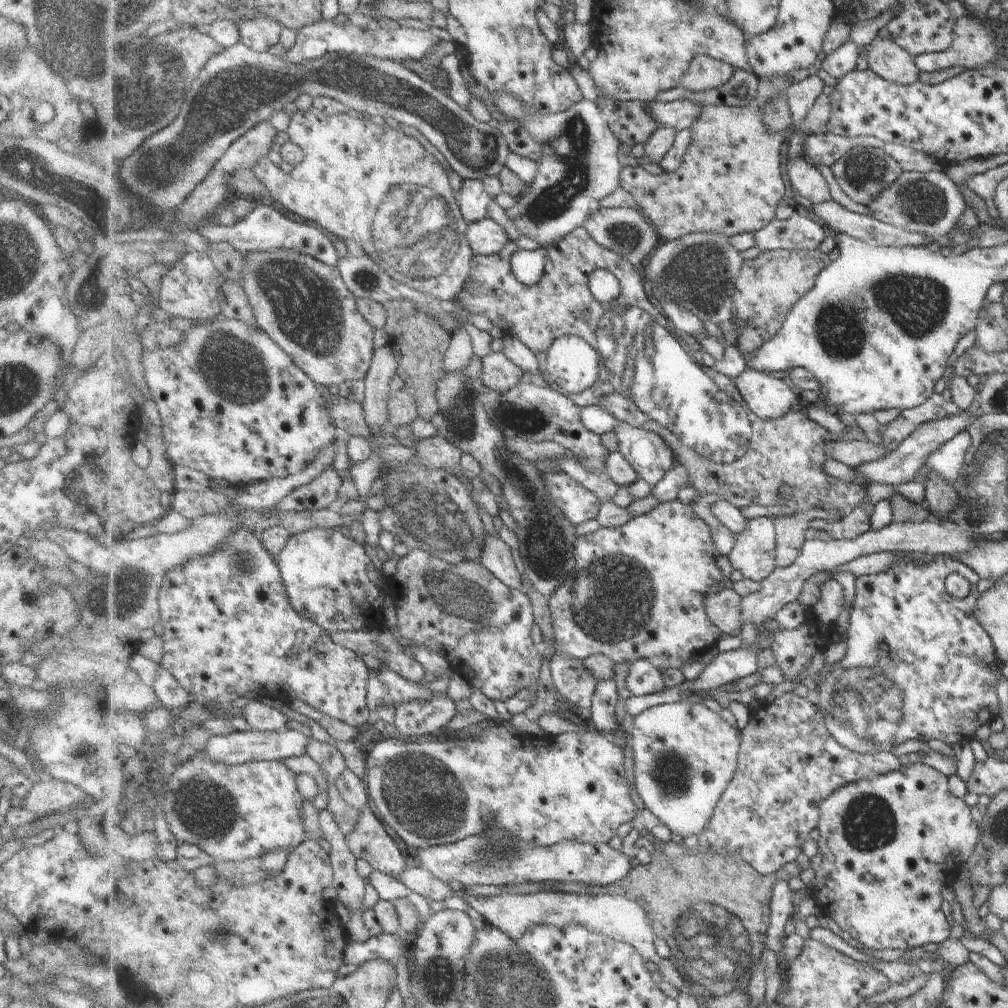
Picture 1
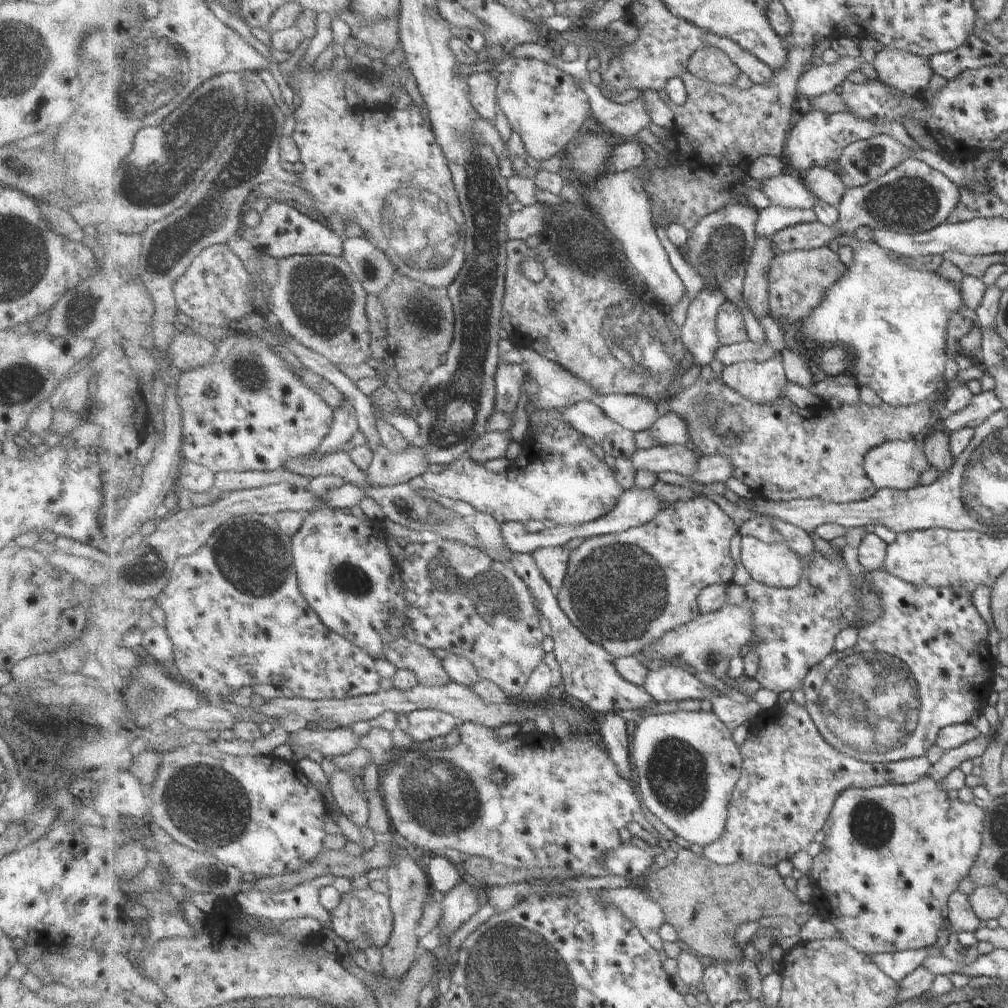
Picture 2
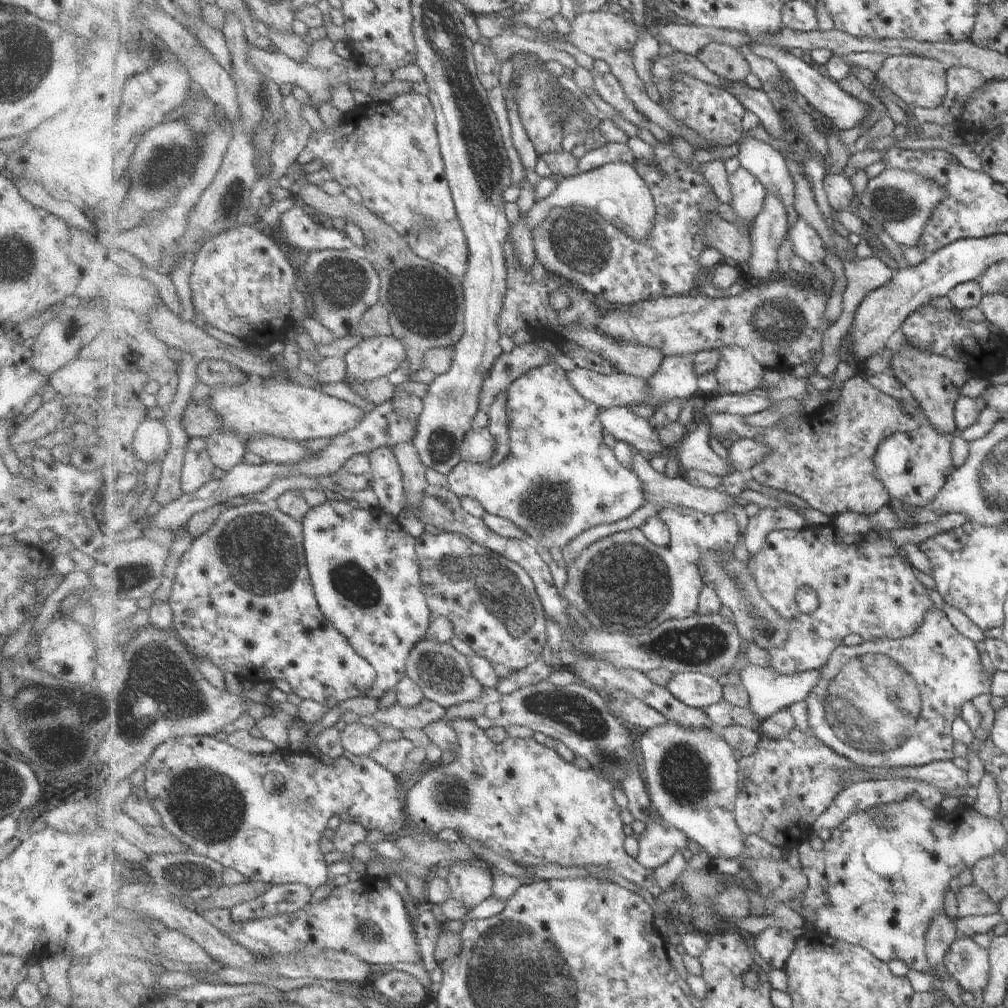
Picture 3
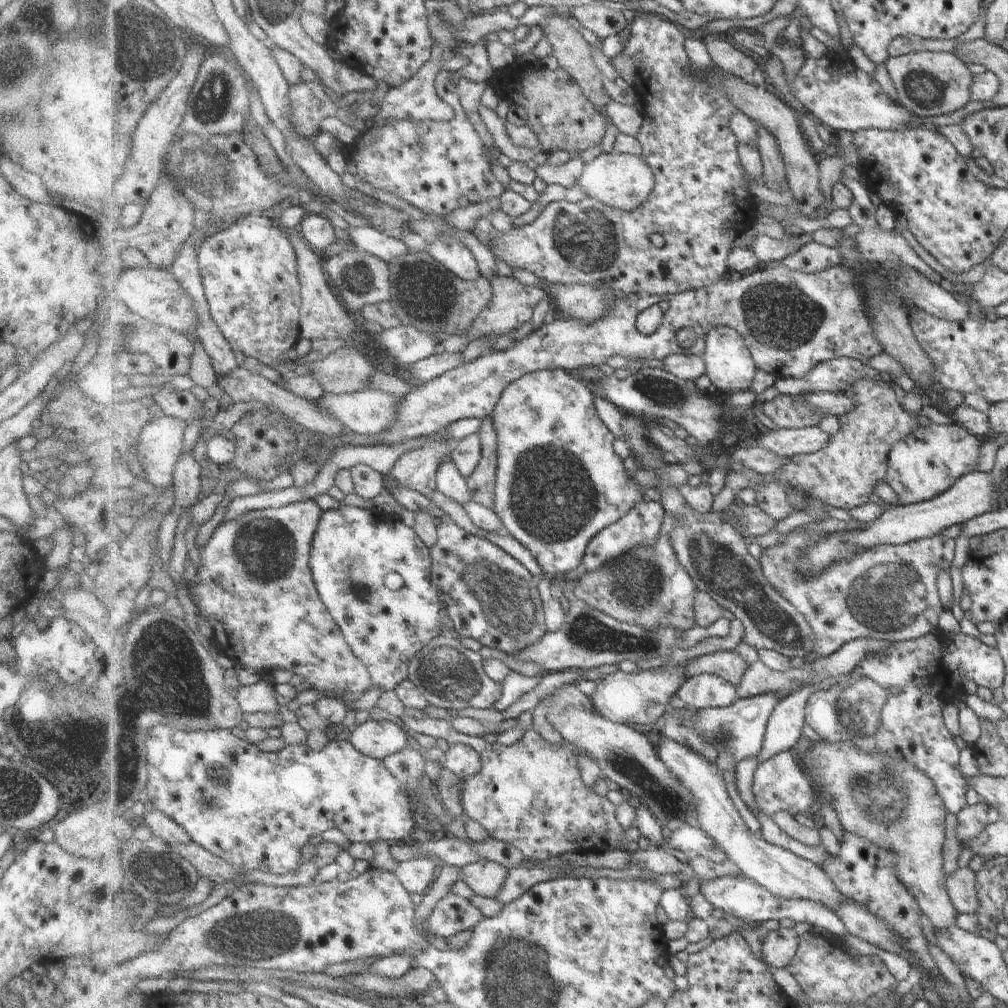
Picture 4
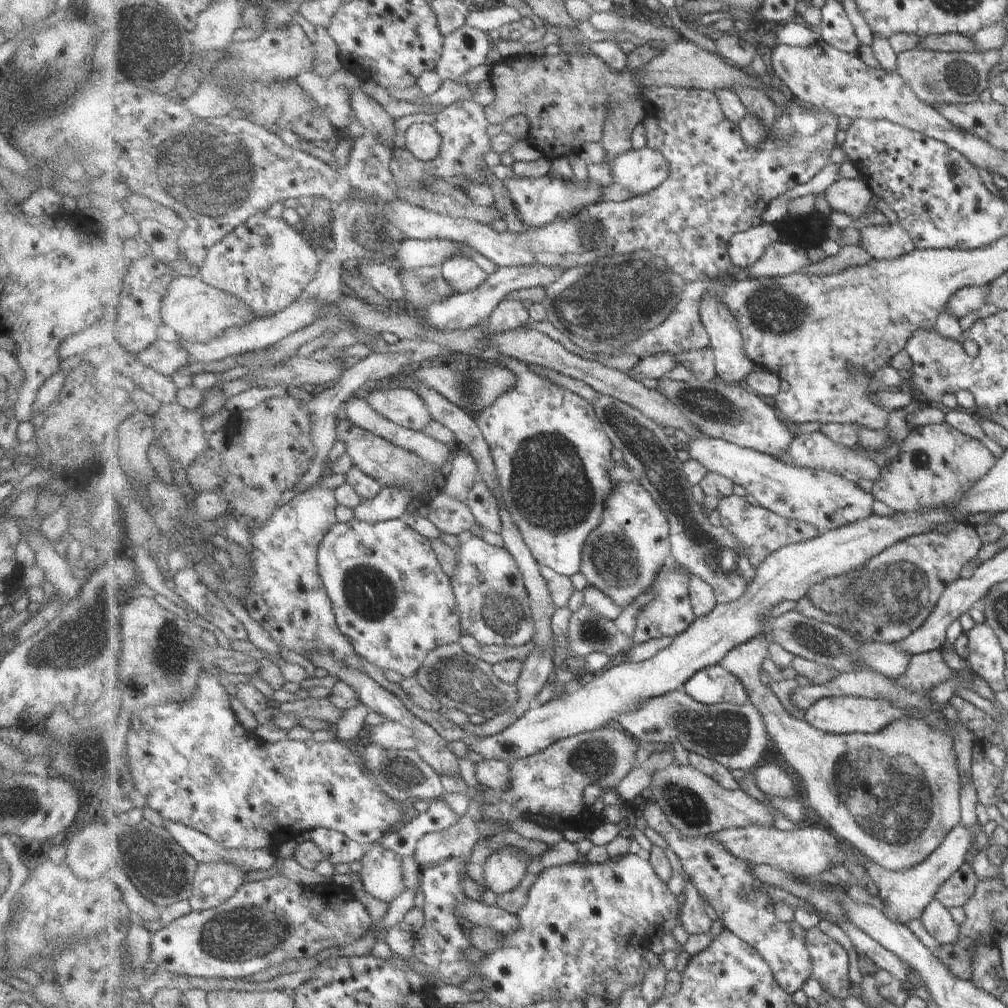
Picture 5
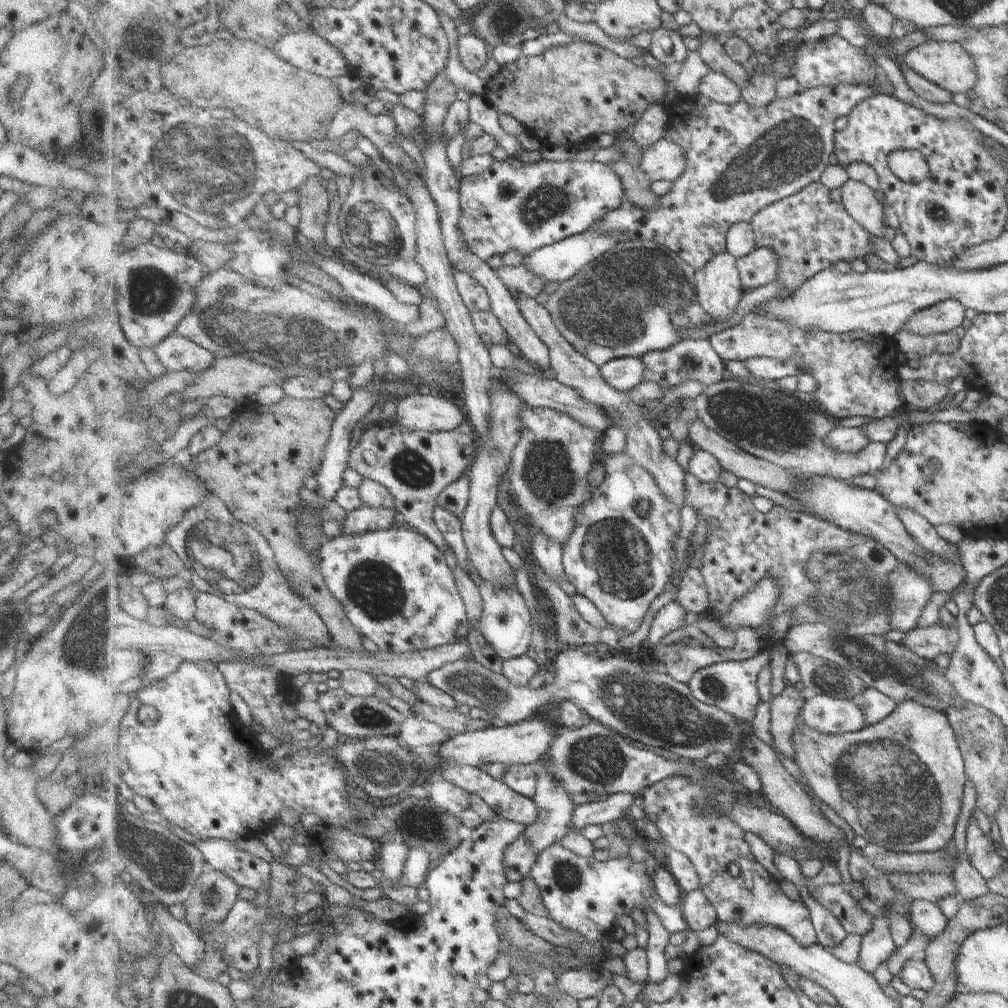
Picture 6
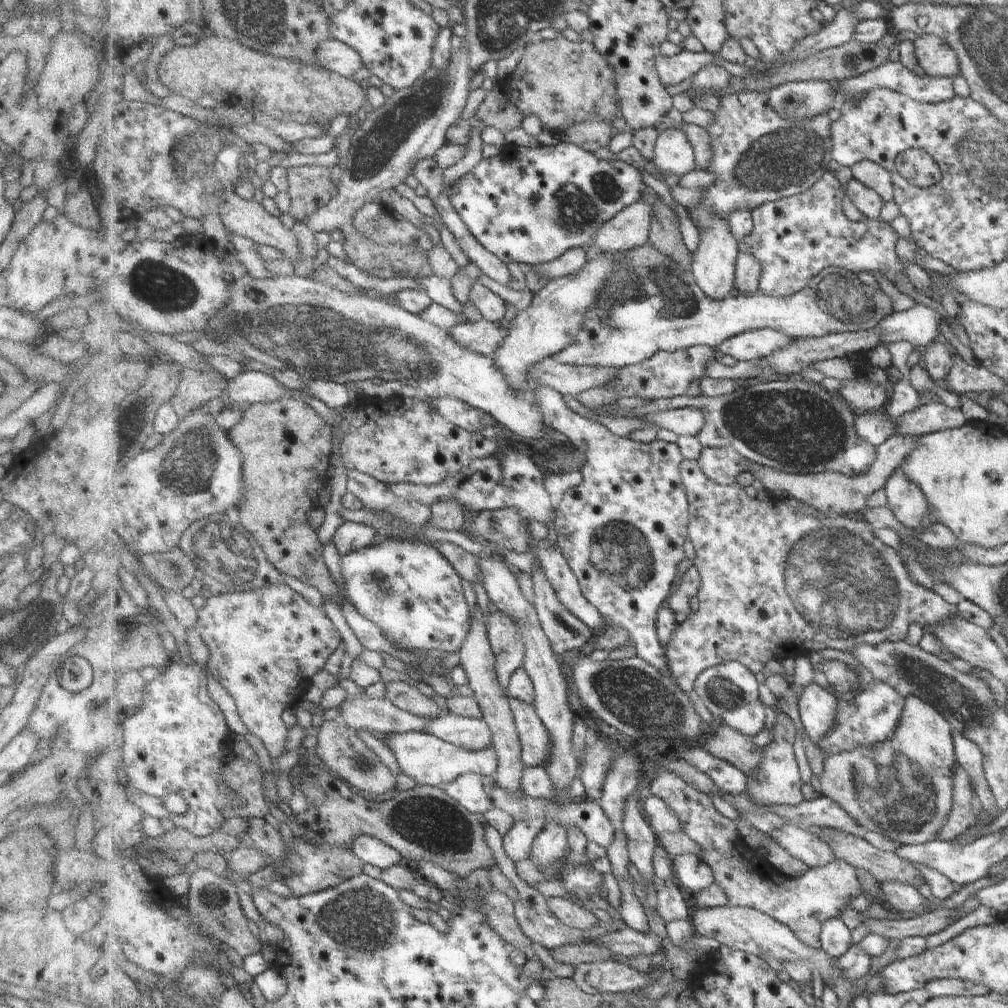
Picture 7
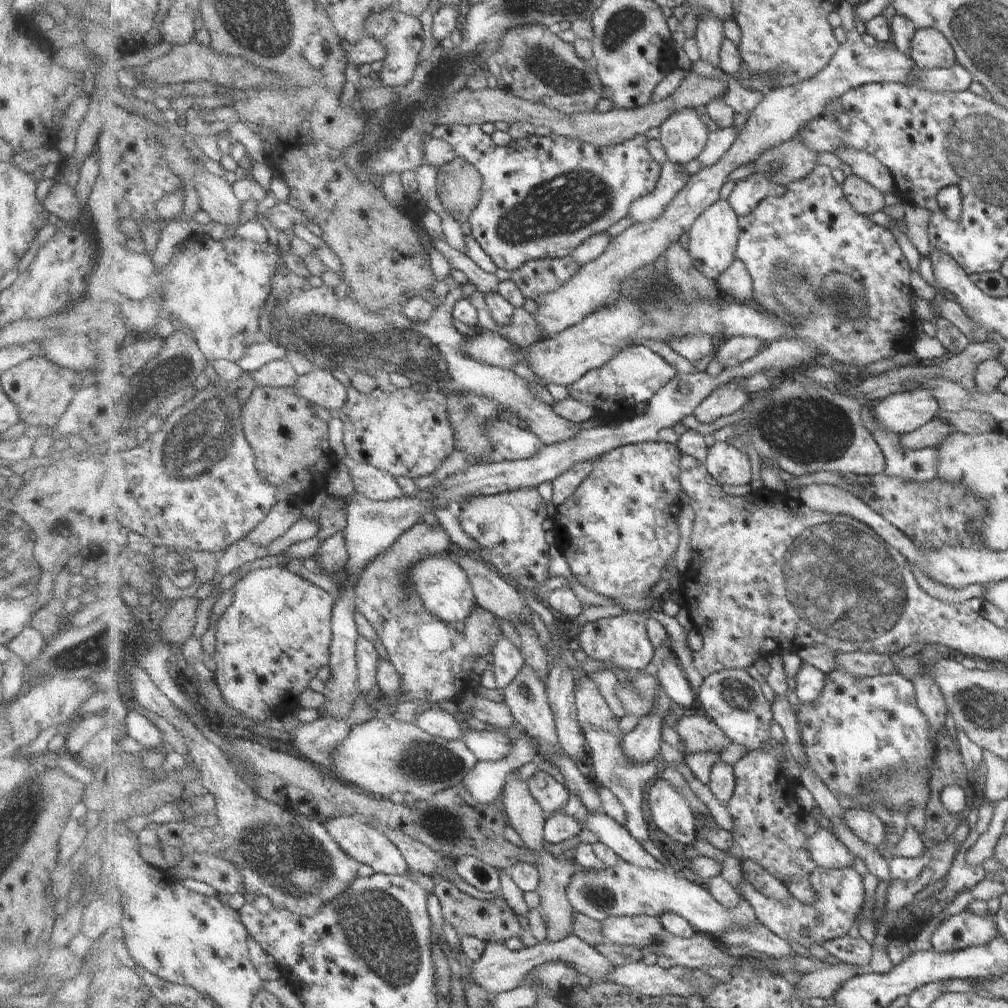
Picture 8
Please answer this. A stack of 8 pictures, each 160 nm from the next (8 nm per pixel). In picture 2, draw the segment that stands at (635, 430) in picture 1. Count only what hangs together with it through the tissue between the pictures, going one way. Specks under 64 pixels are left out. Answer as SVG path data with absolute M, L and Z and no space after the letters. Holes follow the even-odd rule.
M673 411L661 417L649 430L659 440L657 445L687 445L691 442L688 420Z

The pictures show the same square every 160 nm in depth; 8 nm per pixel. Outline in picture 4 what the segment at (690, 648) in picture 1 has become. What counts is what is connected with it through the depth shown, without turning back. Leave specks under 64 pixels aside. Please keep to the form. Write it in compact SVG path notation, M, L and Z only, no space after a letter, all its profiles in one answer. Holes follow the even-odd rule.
M666 514L664 520L664 530L660 536L660 540L652 547L640 547L621 559L614 559L602 569L597 571L587 572L577 584L574 594L583 602L589 603L593 608L607 613L609 616L616 618L618 621L629 623L632 625L643 626L639 622L641 612L639 608L643 606L663 606L665 608L665 616L663 616L663 626L671 626L671 628L679 631L689 630L696 626L696 594L698 593L697 585L693 577L685 570L684 565L677 558L677 553L674 551L670 536L675 528L676 517Z

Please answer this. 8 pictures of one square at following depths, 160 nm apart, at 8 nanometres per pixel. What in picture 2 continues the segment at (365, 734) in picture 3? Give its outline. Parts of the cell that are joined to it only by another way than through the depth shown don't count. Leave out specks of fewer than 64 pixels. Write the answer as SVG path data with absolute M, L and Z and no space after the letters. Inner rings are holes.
M338 726L334 729L304 730L290 733L287 741L290 745L298 745L305 749L305 754L318 750L323 756L350 755L360 746L360 736L350 727Z

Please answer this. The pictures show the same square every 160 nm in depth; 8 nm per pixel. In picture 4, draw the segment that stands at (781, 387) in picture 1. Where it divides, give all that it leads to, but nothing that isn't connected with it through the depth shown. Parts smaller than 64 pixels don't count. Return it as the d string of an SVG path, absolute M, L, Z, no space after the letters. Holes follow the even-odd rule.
M725 325L713 327L712 332L708 334L703 358L708 368L706 376L710 379L712 388L715 391L724 395L739 390L751 391L758 368L753 360L752 352L749 350L746 340L744 336L741 336L740 332Z

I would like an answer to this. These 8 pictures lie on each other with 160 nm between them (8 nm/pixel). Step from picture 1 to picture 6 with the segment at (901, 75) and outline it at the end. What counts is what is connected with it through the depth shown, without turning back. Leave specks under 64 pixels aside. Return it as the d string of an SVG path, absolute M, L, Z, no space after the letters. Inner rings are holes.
M923 41L919 46L908 50L896 59L905 63L913 72L925 77L929 82L944 88L950 94L965 93L975 84L973 59L962 49L962 45L953 41Z

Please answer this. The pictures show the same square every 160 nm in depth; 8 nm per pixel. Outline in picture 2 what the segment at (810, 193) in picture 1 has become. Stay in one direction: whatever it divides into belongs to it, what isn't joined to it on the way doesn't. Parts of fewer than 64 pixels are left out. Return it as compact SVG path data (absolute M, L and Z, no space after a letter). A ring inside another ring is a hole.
M813 167L805 171L803 177L808 182L807 188L810 188L811 192L819 199L823 199L835 208L839 208L847 189L840 176L835 175L827 168Z

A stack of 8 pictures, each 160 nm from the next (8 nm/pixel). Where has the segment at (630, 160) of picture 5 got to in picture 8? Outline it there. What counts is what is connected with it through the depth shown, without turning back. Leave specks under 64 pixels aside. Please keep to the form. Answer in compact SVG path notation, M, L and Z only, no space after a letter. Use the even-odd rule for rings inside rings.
M699 107L684 108L669 116L659 127L659 139L673 162L687 164L705 150L710 131L699 116L699 110L704 111Z

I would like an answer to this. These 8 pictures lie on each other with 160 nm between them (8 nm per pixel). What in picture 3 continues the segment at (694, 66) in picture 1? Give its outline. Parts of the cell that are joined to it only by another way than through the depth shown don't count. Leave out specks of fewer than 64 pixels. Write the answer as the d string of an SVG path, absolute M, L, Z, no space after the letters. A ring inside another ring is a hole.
M708 44L696 57L725 81L745 81L752 73L745 56L728 44Z

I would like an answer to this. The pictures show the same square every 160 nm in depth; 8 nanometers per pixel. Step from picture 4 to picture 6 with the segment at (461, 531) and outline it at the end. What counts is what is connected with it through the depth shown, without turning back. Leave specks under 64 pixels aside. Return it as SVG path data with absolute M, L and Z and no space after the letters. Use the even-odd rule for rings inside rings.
M477 578L477 582L484 600L484 611L480 618L480 633L486 639L487 644L503 661L527 655L530 652L533 628L531 628L529 608L525 604L523 596L519 594L519 590L515 585L512 589L500 589L492 582L479 578Z

